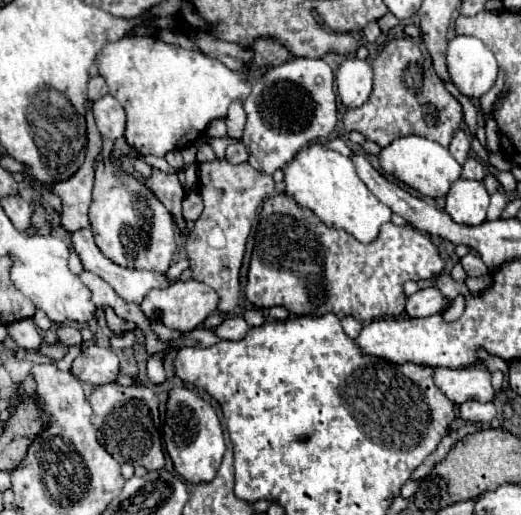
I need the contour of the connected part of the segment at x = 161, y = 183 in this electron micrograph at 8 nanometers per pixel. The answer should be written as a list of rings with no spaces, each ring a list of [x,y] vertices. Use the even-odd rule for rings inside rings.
[[[153,169],[151,177],[145,179],[145,187],[169,209],[169,213],[175,217],[177,229],[183,231],[185,229],[185,219],[181,215],[181,201],[185,197],[185,189],[179,183],[177,175]]]

